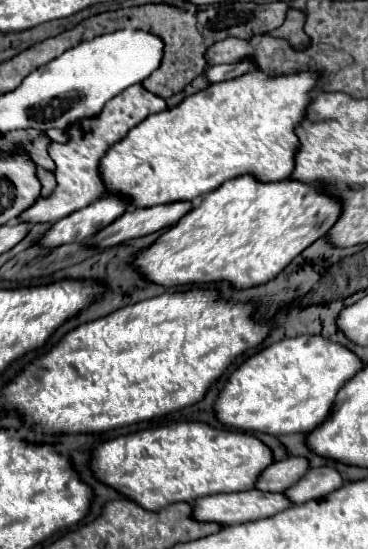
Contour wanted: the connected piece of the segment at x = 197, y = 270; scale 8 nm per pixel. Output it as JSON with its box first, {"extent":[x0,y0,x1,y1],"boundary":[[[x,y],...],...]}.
{"extent":[129,175,341,289],"boundary":[[[251,175],[225,181],[171,229],[141,249],[129,263],[143,279],[169,287],[187,283],[227,281],[235,289],[249,289],[271,281],[305,247],[321,239],[337,221],[341,203],[299,181],[261,183]]]}

